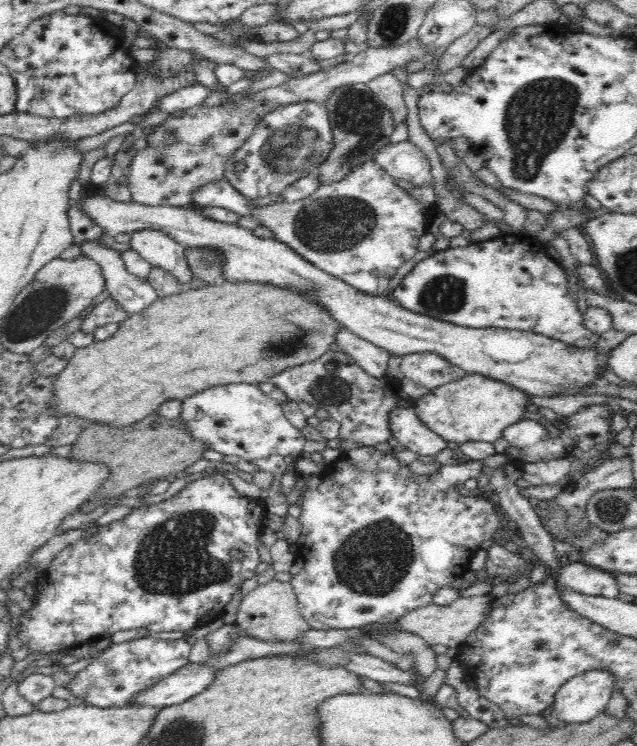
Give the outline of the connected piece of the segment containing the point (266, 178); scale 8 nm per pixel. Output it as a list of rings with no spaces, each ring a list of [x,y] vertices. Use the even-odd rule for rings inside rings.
[[[296,102],[266,112],[256,124],[252,136],[230,156],[225,180],[231,183],[243,196],[252,200],[281,194],[284,190],[312,173],[317,166],[326,162],[334,150],[334,135],[328,118],[328,109],[320,102]],[[244,162],[242,172],[236,172],[236,164]]]

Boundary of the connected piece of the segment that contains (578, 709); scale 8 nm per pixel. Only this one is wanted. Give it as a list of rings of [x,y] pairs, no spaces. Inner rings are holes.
[[[608,670],[579,674],[558,690],[553,715],[567,724],[590,722],[605,710],[616,688],[615,674]]]

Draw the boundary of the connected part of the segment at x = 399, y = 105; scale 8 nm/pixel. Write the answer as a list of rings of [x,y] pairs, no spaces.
[[[382,74],[367,83],[364,88],[377,96],[379,102],[392,112],[396,117],[394,125],[400,126],[400,123],[406,122],[408,109],[404,100],[404,87],[394,74]]]

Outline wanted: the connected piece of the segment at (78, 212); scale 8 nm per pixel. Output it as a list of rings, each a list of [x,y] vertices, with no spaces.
[[[76,179],[68,192],[70,194],[68,210],[70,231],[74,238],[74,245],[78,246],[88,242],[88,240],[99,239],[103,235],[102,227],[96,225],[95,221],[92,221],[84,210],[81,190],[82,185]]]

